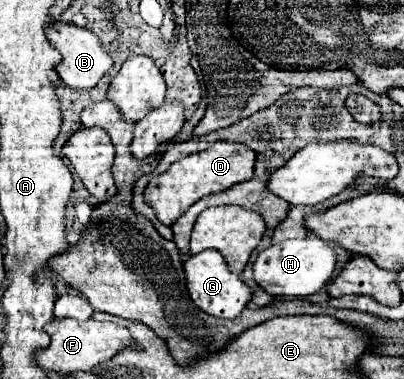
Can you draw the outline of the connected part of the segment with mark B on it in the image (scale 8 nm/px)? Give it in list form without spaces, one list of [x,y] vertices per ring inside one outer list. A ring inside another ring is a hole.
[[[50,19],[46,35],[48,35],[48,39],[52,41],[52,45],[62,55],[62,61],[58,63],[56,71],[60,75],[60,79],[68,87],[74,87],[74,89],[92,89],[112,69],[110,55],[100,47],[100,41],[98,41],[98,37],[92,31],[76,27],[76,25],[70,25],[70,23],[60,23],[60,21]]]

